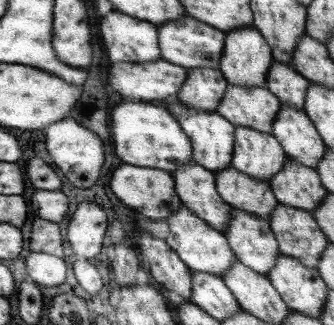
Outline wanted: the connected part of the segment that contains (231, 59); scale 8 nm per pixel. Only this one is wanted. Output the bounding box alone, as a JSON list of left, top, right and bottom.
[219,25,273,88]

